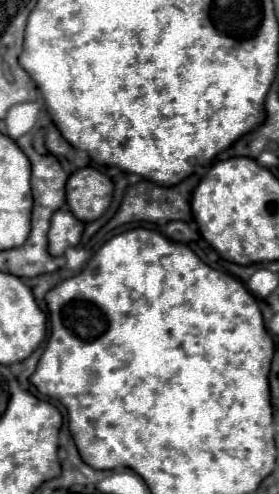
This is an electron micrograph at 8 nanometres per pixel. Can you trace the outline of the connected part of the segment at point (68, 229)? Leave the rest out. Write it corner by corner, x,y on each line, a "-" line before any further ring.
59,211
51,217
49,229
49,249
53,255
63,255
69,247
75,247
81,241
85,225
73,217
69,211

